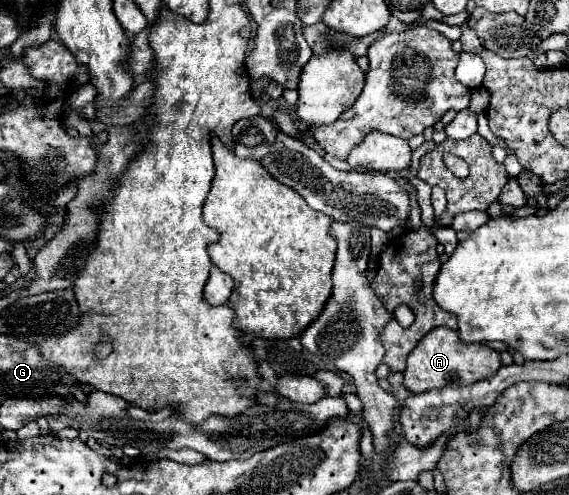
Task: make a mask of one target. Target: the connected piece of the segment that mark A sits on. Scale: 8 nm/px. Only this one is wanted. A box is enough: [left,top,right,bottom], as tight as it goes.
[404,327,500,393]

